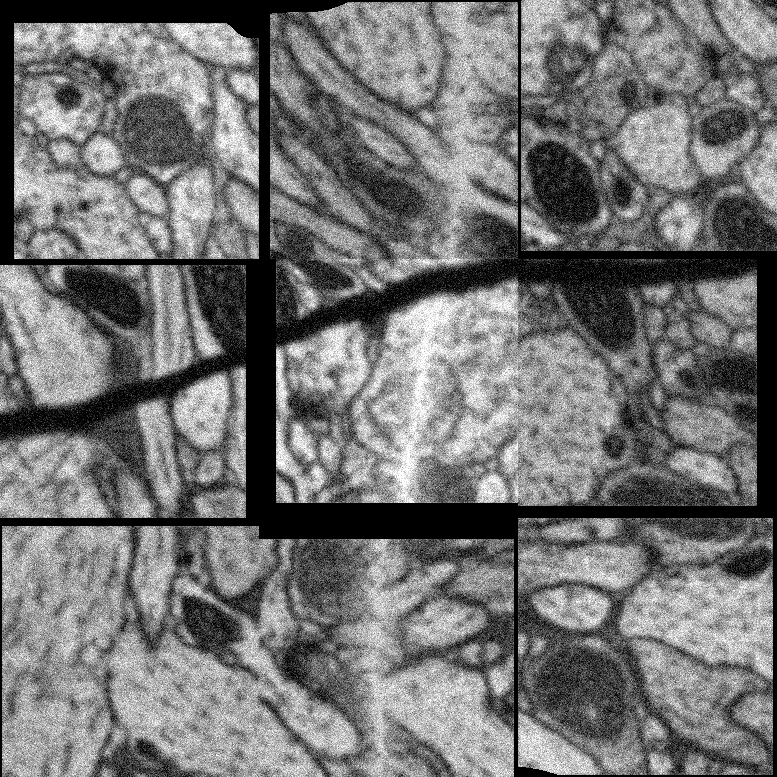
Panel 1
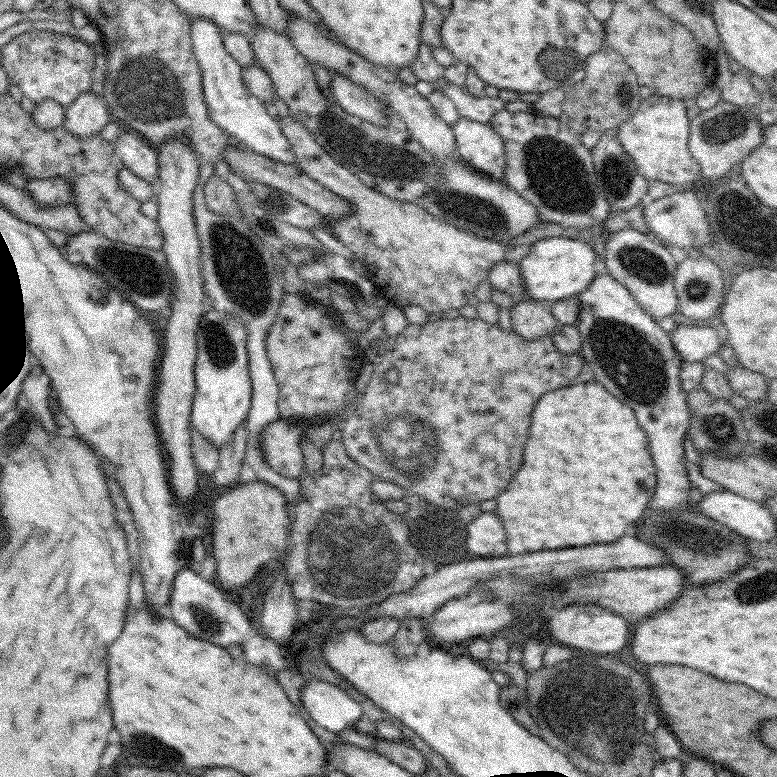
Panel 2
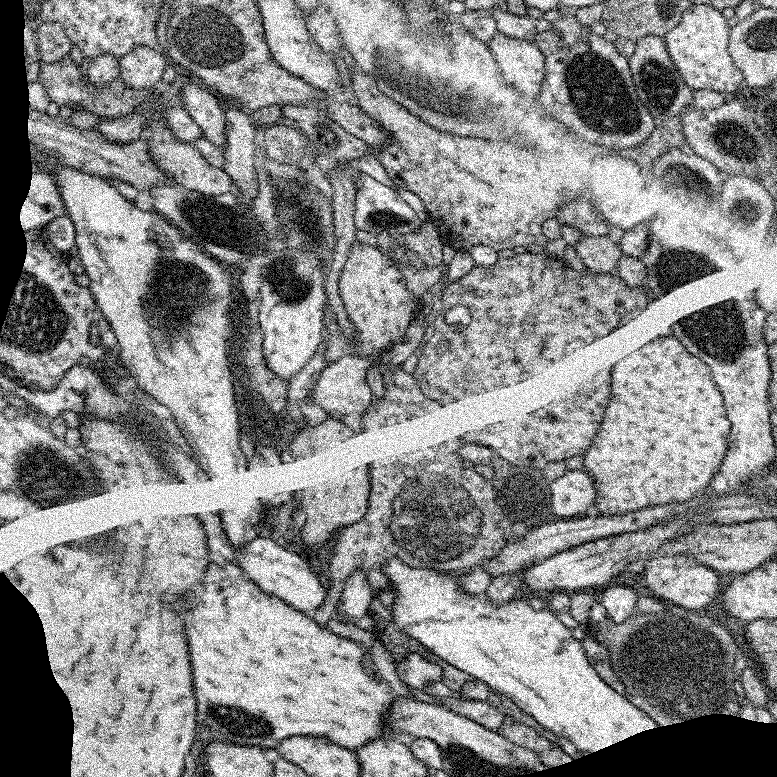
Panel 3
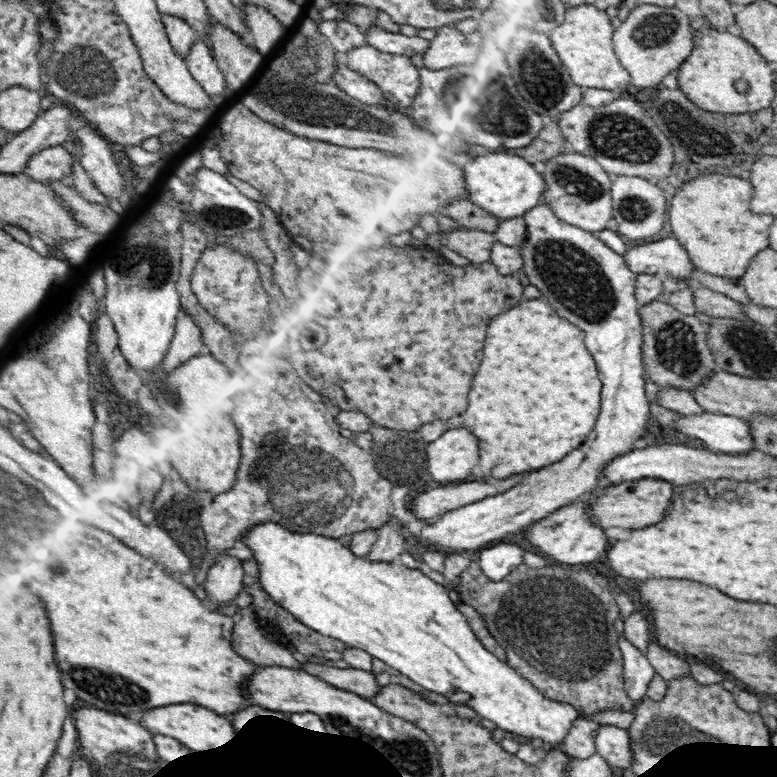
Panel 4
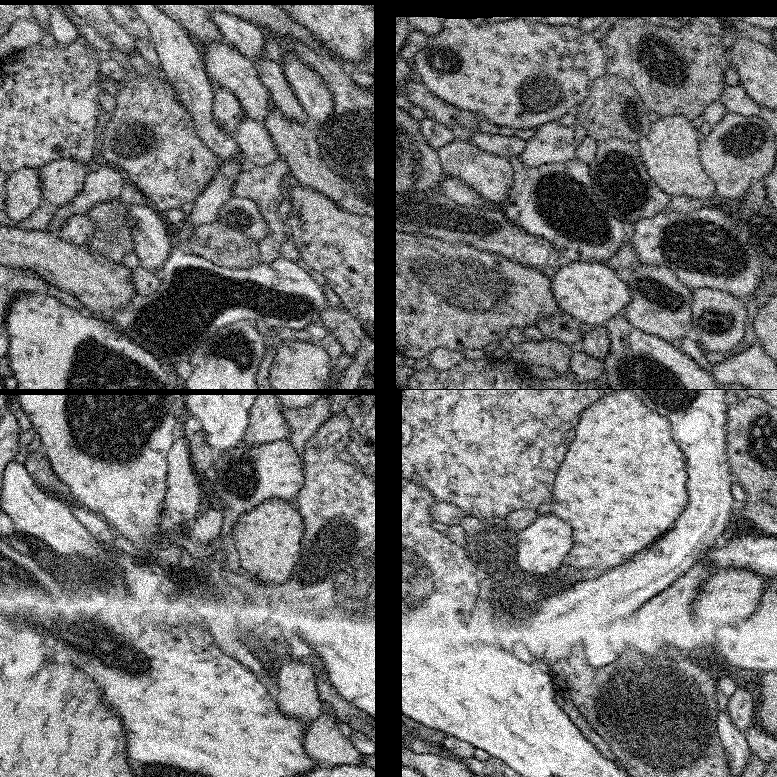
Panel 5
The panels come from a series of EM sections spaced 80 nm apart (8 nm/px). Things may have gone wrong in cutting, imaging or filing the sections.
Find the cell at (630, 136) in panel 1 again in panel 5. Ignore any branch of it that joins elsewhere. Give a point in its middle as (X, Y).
(670, 151)

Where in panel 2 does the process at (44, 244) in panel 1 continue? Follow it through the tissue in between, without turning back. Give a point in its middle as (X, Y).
(44, 192)

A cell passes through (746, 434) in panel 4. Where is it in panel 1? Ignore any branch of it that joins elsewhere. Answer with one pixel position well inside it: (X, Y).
(708, 471)

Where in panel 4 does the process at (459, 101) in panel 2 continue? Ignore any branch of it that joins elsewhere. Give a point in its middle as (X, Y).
(393, 44)

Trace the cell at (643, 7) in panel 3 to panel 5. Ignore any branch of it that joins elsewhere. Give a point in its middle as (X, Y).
(613, 110)

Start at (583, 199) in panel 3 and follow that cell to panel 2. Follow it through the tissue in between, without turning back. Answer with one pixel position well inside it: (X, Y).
(504, 276)

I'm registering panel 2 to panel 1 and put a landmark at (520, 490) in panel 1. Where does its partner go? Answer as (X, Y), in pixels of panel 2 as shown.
(544, 530)

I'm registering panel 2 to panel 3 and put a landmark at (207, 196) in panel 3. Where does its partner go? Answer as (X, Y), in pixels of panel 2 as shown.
(146, 250)

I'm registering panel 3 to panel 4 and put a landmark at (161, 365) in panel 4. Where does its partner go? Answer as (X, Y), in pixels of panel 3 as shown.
(306, 364)

